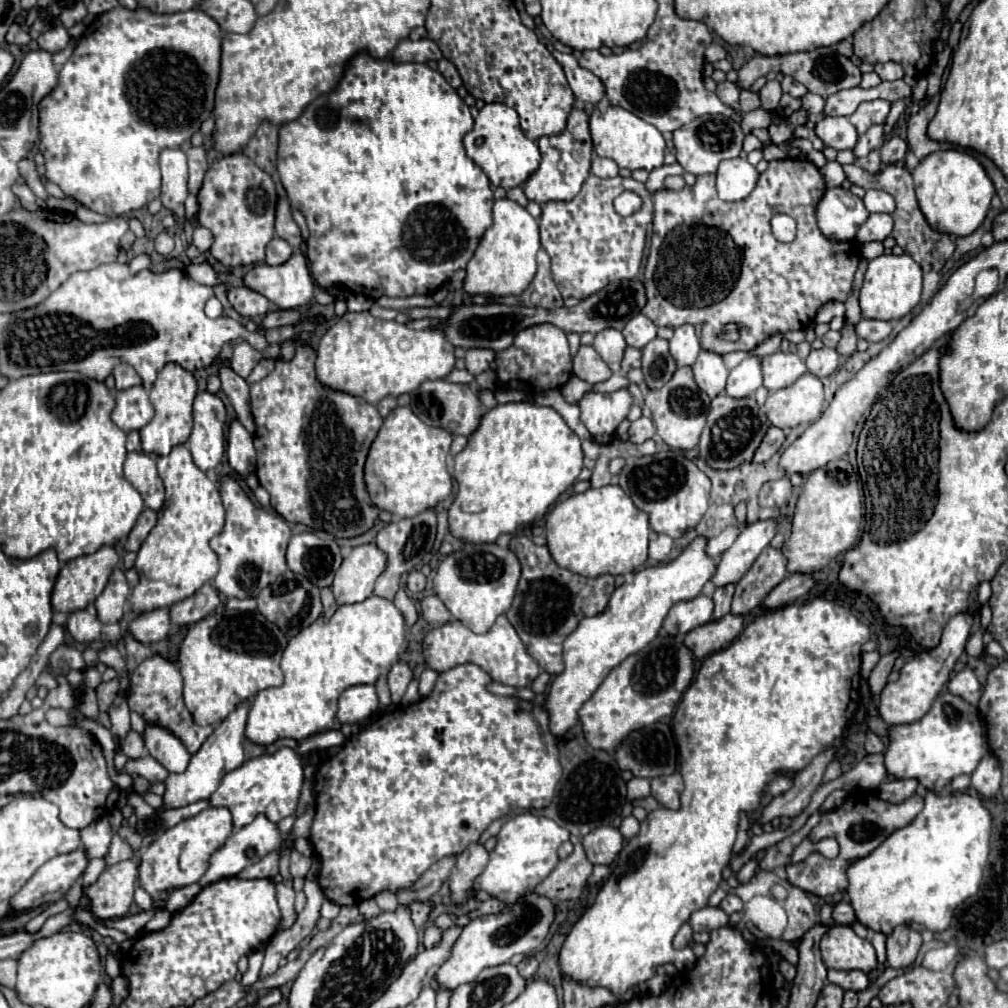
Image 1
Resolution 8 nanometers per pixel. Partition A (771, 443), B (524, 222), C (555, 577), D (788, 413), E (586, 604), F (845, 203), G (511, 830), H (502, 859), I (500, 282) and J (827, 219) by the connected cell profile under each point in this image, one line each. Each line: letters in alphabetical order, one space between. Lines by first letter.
A
B I
C E
D
F J
G H

